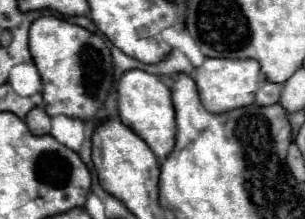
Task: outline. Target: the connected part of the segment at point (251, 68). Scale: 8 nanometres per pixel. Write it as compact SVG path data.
M194 40L194 44L182 44L180 48L174 48L173 50L180 50L192 64L192 71L194 70L194 80L196 80L196 86L198 86L198 94L200 94L200 100L202 100L202 106L212 112L212 114L222 114L222 112L230 112L234 108L242 108L242 106L248 106L254 102L254 92L256 88L262 84L262 74L260 74L260 66L256 60L242 60L242 58L206 58L201 53Z

